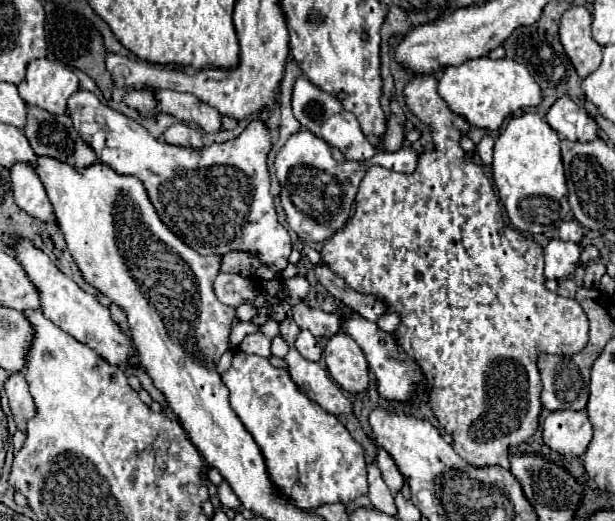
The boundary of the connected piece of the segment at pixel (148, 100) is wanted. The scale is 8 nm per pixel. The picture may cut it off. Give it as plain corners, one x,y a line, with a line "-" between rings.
144,89
144,91
128,91
124,95
124,103
128,103
130,107
138,109
142,115
150,115
152,109
156,107
156,99
154,99
154,89

